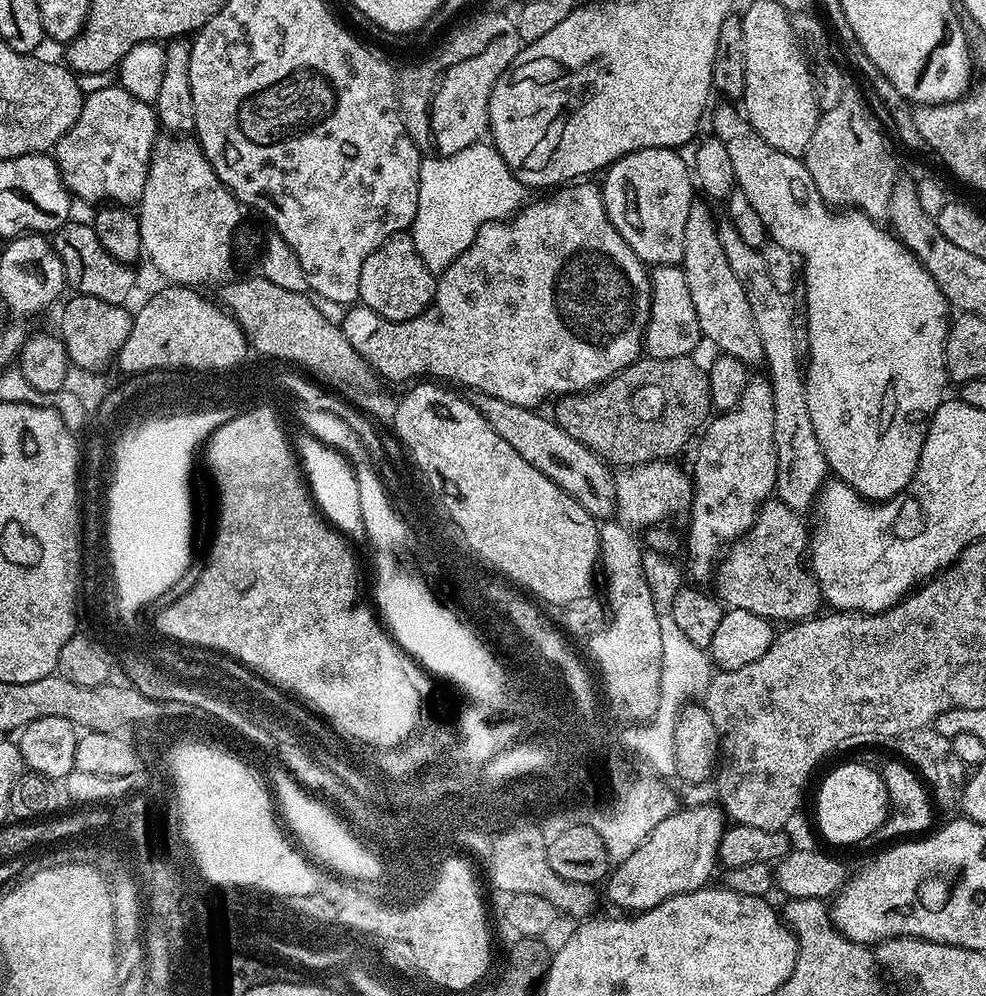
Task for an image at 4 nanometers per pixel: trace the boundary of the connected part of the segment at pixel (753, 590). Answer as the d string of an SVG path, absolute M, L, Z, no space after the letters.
M769 499L760 509L754 526L746 536L741 536L718 565L714 576L714 592L728 608L750 610L750 614L758 614L773 622L799 622L815 617L822 608L820 588L806 563L810 552L810 528L804 525L805 517L786 506L781 500Z

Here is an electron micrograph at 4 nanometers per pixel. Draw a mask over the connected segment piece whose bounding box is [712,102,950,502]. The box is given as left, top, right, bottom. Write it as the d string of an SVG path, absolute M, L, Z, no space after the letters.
M721 103L721 108L712 116L712 128L715 139L726 146L730 154L730 162L734 165L734 178L736 187L746 198L750 198L750 206L758 210L758 218L766 226L771 243L782 246L787 252L795 254L802 261L802 297L809 308L810 346L806 357L806 402L810 406L810 422L814 422L814 434L822 446L822 454L826 454L826 462L831 475L842 483L850 485L852 489L869 502L883 502L892 500L907 488L918 470L918 462L922 454L922 446L926 442L928 422L938 410L938 406L946 399L944 384L949 383L948 371L944 365L944 347L948 337L950 323L950 305L948 299L938 290L938 282L930 278L930 274L918 262L913 252L887 227L879 228L877 221L871 216L855 210L833 210L829 204L818 194L818 186L814 186L814 178L810 178L810 170L804 165L799 156L782 154L782 150L774 150L770 142L766 142L752 129L752 125L739 111L736 112L731 103Z

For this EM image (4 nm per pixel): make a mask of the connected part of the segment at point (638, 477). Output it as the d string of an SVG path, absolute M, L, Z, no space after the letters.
M671 459L648 461L645 464L625 467L615 473L616 510L619 523L633 530L652 528L655 524L671 521L671 516L680 516L692 507L694 480Z

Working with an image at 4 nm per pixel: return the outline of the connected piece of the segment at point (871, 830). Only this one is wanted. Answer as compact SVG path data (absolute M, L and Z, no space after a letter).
M868 764L838 765L816 792L816 824L832 844L860 844L867 836L875 837L888 810L884 777Z

